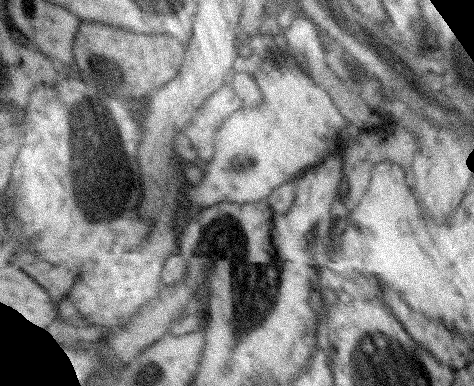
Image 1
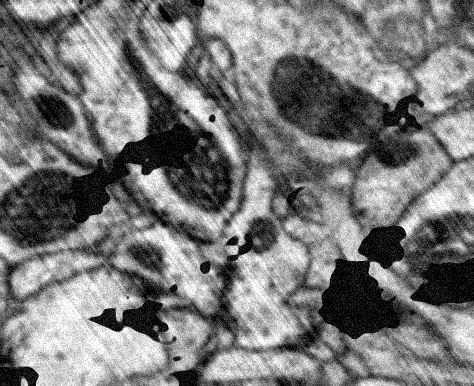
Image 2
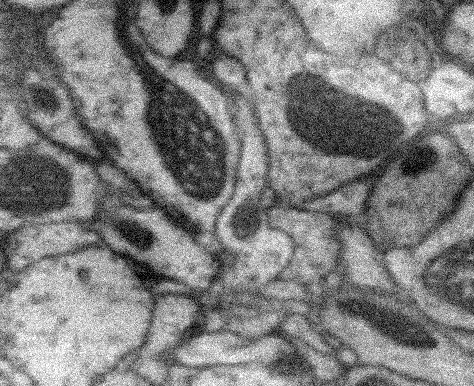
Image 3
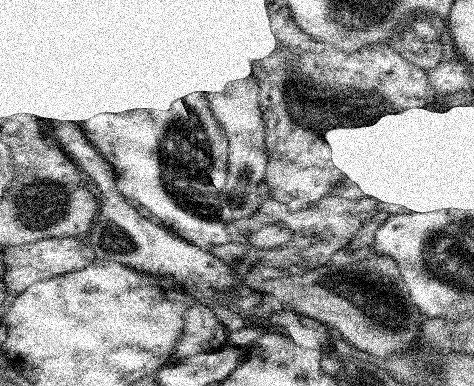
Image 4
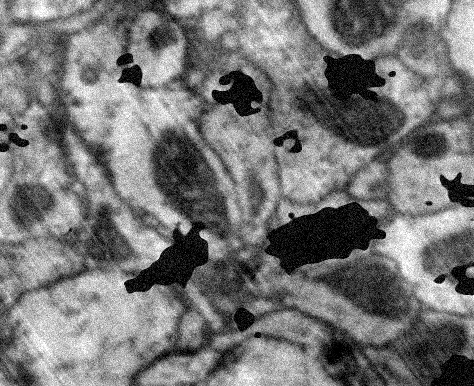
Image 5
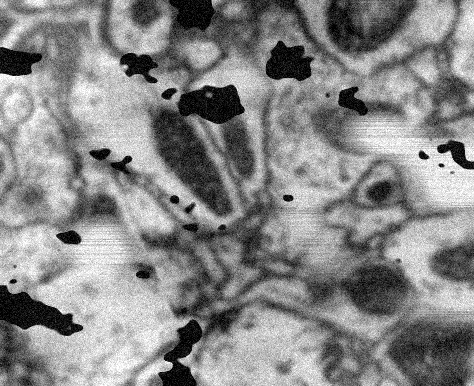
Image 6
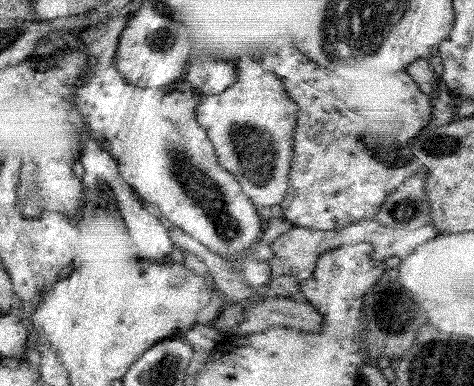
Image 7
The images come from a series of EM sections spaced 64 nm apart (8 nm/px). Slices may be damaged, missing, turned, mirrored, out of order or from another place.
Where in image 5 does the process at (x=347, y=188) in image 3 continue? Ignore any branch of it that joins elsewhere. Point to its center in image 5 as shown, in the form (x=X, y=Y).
(x=373, y=183)

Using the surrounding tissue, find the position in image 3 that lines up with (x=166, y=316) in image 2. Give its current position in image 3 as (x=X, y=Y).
(x=153, y=299)

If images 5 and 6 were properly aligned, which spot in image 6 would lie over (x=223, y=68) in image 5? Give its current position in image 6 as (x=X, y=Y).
(x=213, y=39)

